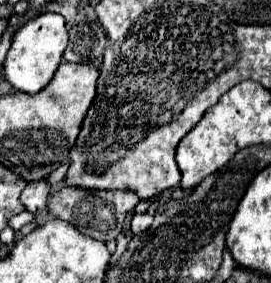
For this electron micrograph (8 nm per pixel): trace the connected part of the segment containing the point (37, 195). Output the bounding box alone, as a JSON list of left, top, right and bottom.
[21,181,49,213]

